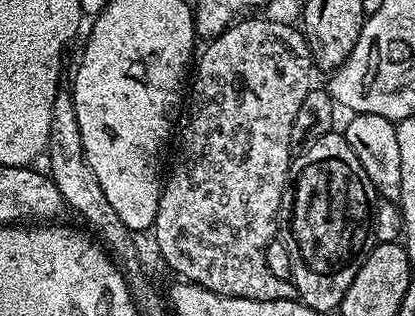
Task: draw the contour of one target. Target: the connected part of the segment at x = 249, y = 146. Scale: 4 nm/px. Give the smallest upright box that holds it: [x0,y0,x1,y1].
[153,16,313,300]

